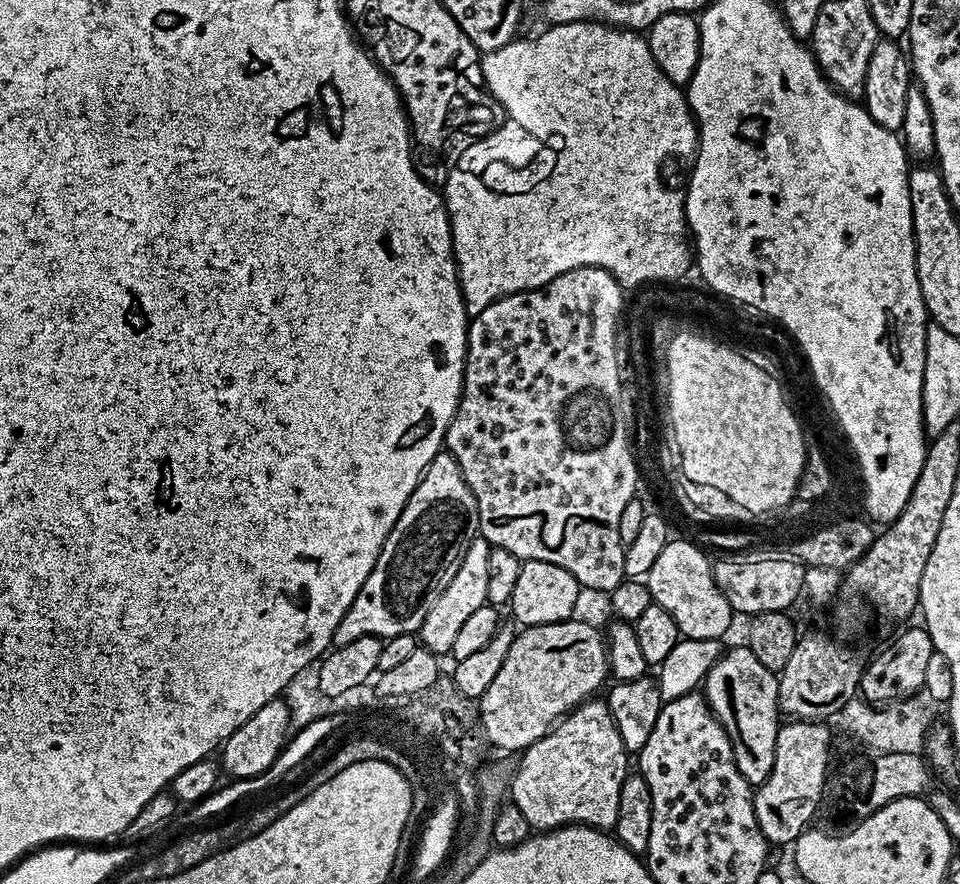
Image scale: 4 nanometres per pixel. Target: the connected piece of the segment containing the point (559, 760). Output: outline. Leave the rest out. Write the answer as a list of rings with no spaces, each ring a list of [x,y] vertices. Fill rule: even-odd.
[[[603,699],[585,700],[573,712],[551,728],[538,742],[519,753],[520,765],[512,779],[511,803],[522,810],[529,829],[551,830],[565,828],[568,824],[588,824],[601,830],[615,829],[618,822],[618,797],[622,782],[630,771],[630,753],[624,748],[618,726]]]

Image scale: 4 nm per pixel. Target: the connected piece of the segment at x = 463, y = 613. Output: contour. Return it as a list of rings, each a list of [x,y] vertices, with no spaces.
[[[479,534],[474,538],[474,542],[470,542],[470,550],[466,550],[466,558],[462,558],[462,566],[458,566],[458,574],[454,574],[450,586],[442,590],[438,602],[434,602],[430,614],[426,614],[426,622],[422,622],[418,640],[423,647],[437,654],[451,653],[454,637],[458,634],[459,628],[470,619],[470,614],[474,614],[474,610],[488,603],[486,585],[491,549],[492,545],[488,543],[488,539]]]

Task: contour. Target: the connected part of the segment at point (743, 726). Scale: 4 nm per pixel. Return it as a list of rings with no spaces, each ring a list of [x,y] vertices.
[[[729,647],[702,681],[702,695],[732,743],[734,762],[749,784],[759,786],[774,766],[774,746],[782,723],[777,673],[766,670],[752,649]]]

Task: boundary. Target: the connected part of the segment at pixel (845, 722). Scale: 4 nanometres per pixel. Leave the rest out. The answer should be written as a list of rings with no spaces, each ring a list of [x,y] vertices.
[[[923,688],[912,696],[904,697],[899,706],[875,706],[857,696],[851,699],[834,717],[834,722],[848,733],[858,736],[859,740],[872,748],[872,752],[916,753],[925,745],[936,716],[936,698],[930,688]]]

